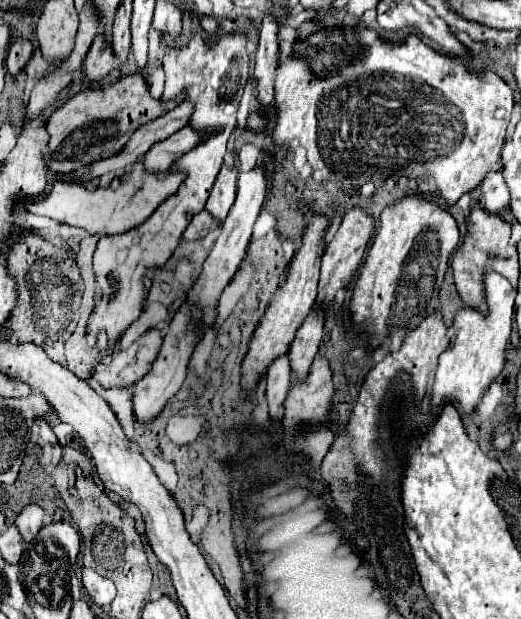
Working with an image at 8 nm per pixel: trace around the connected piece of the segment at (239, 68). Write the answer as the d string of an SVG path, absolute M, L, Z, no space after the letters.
M242 33L222 37L212 45L206 45L200 35L194 35L186 47L170 49L164 55L166 87L162 101L172 101L186 91L182 103L188 101L194 105L188 125L196 131L206 133L206 137L194 149L174 161L170 171L184 173L186 179L182 181L180 189L170 195L148 221L144 221L144 225L138 225L136 229L122 235L100 237L94 253L94 271L100 285L100 301L88 319L86 333L90 337L98 337L102 331L106 333L108 343L120 343L128 327L142 315L148 293L144 285L146 273L162 269L162 265L174 253L182 233L186 231L188 221L206 205L210 189L216 181L216 173L222 167L228 137L236 125L238 103L248 81L248 69L250 57L246 51L246 35Z

